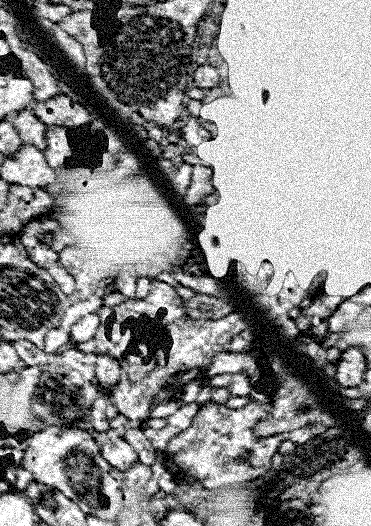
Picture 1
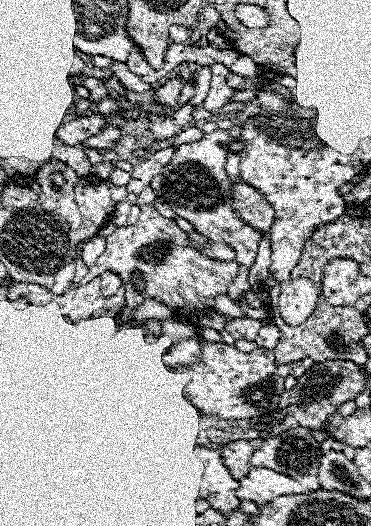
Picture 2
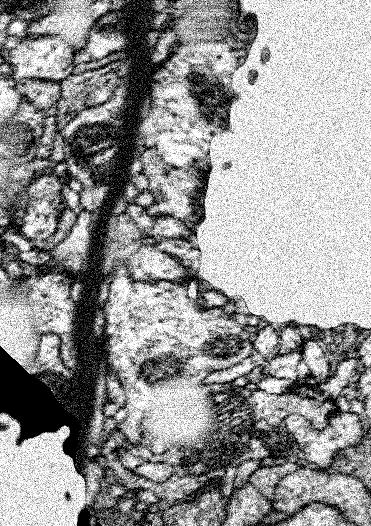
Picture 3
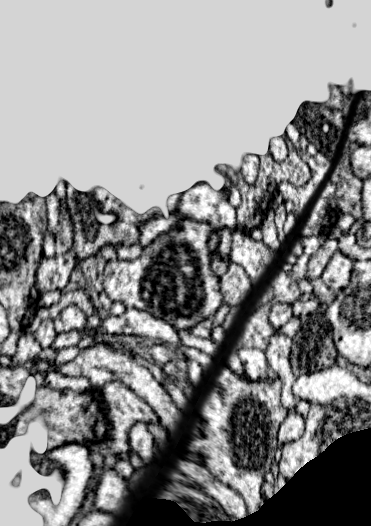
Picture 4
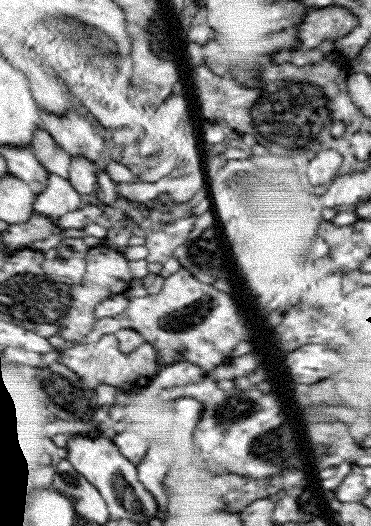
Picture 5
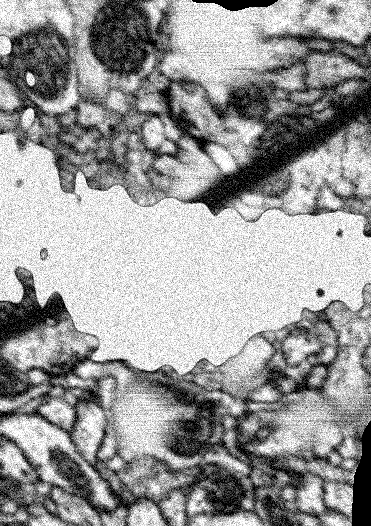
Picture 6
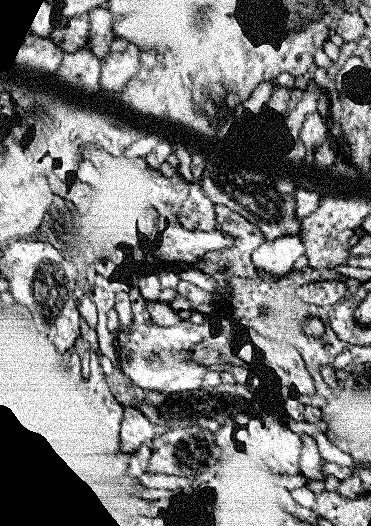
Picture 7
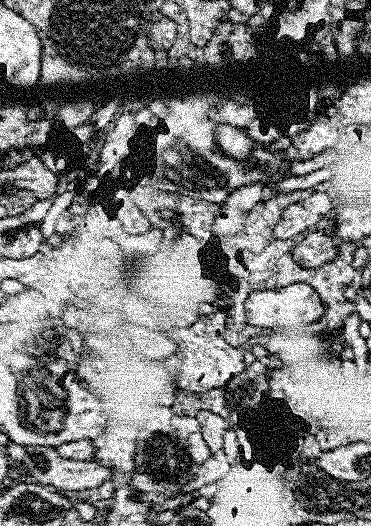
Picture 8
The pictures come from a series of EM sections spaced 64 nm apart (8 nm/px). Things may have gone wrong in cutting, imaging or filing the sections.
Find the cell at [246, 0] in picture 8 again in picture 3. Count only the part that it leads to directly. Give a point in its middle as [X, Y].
[247, 505]

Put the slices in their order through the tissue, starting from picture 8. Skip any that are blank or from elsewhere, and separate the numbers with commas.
8, 7, 4, 1, 2, 5, 6, 3

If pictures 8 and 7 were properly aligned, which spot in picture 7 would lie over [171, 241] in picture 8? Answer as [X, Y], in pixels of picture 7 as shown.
[212, 251]

